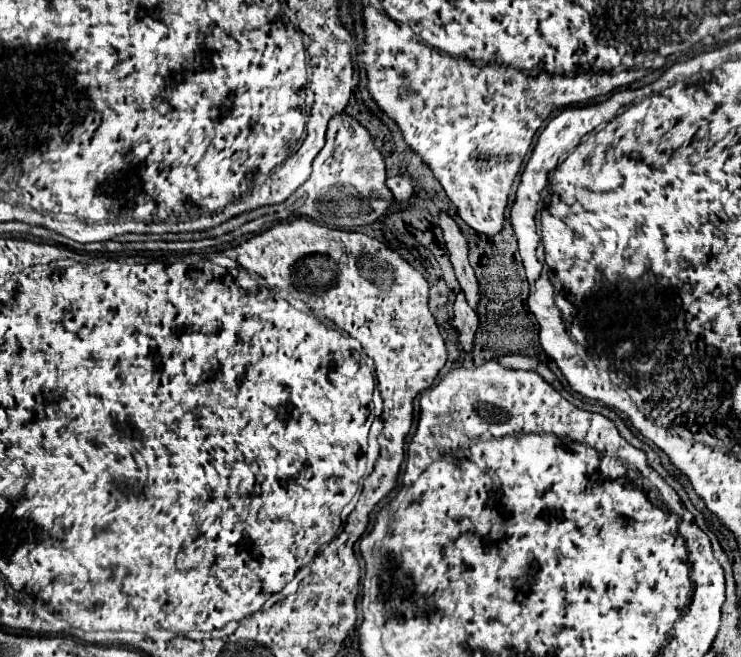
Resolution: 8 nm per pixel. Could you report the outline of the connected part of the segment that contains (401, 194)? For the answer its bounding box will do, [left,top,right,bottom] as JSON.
[387,175,415,203]

